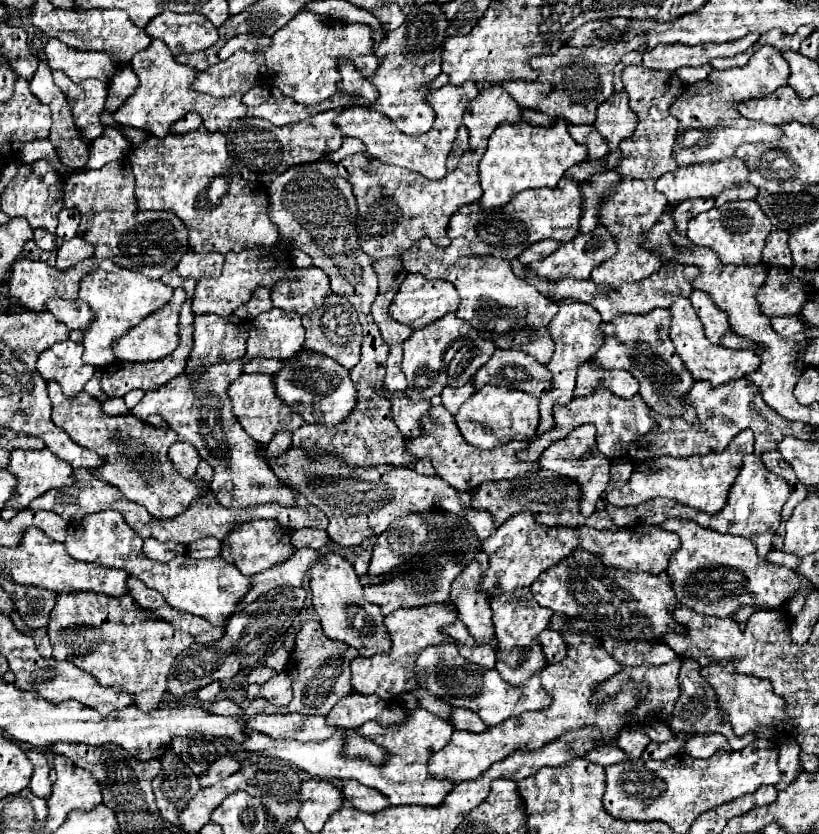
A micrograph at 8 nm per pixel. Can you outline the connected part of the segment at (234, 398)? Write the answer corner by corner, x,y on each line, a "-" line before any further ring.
242,373
234,383
230,383
228,397
232,401
232,411
234,411
236,419
240,421
240,425
244,427
244,431
254,441
258,441
262,445
270,443
274,433
296,431
304,423
304,419
298,413
292,413
292,409
288,409
288,405
284,405
282,401
276,401
276,391
274,391
270,375
246,375
246,373

